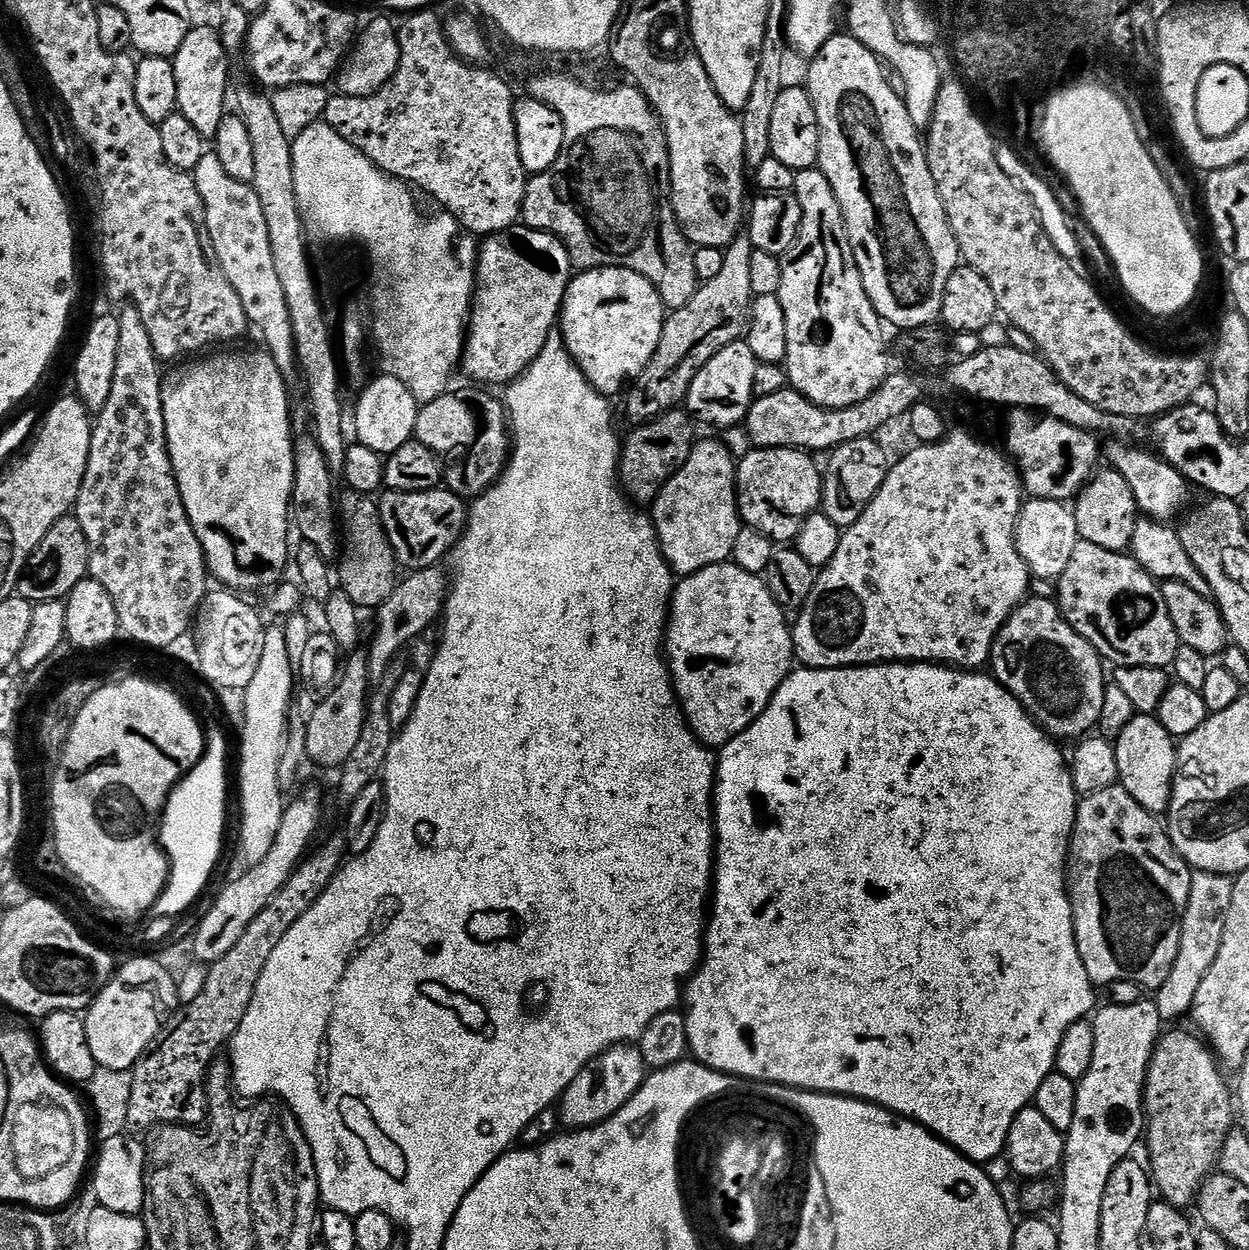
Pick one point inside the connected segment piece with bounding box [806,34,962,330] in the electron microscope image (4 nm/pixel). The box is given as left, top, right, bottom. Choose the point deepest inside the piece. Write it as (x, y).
(874, 157)

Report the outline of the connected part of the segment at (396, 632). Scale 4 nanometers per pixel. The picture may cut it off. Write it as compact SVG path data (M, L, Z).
M433 566L409 573L409 577L399 581L390 598L377 609L374 638L366 652L371 683L379 684L383 681L386 670L395 663L394 656L441 617L450 591L449 577L444 576L442 569Z

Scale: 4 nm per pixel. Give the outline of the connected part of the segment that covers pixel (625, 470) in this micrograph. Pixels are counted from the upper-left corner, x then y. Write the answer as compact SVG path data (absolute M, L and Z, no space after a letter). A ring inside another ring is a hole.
M673 410L631 429L633 432L629 434L628 440L626 436L620 449L619 477L623 491L637 505L651 505L666 482L670 482L670 478L684 465L686 458L690 458L692 448L698 442L695 426L697 427L693 417L687 411Z

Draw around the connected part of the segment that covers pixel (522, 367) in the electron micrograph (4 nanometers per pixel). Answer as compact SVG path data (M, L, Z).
M516 226L506 232L498 232L494 236L489 236L479 245L478 259L476 262L476 295L472 298L472 314L470 317L470 327L466 333L464 341L464 354L462 357L462 372L469 376L469 381L479 382L484 386L492 386L488 384L501 384L507 386L513 380L519 380L522 373L531 366L534 358L538 358L538 354L546 346L548 336L557 327L560 313L564 306L564 295L568 289L569 282L572 281L574 269L572 267L572 259L568 257L566 246L557 236L551 236L549 232L537 232L535 228L527 226Z

